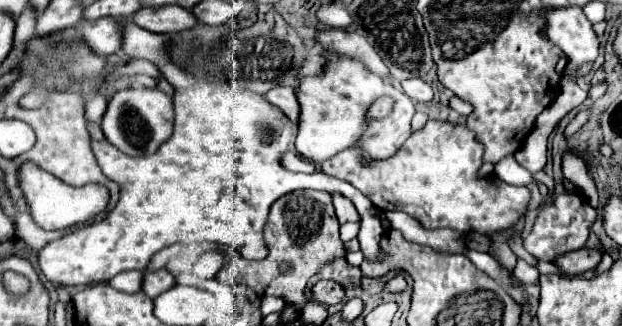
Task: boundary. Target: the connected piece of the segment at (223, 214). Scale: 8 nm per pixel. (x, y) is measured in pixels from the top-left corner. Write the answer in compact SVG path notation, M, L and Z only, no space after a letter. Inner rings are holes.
M197 83L187 93L175 93L175 129L173 135L159 147L157 153L147 157L127 157L119 153L109 141L93 141L93 153L99 155L101 171L121 185L121 197L117 207L101 223L77 229L63 239L51 241L39 251L39 265L45 277L57 285L89 285L109 281L121 271L147 269L151 257L173 243L189 241L215 241L225 243L241 251L245 259L263 259L267 245L263 239L263 225L267 221L269 207L283 195L297 189L317 189L325 193L339 193L347 197L363 217L359 231L361 253L369 261L383 261L387 253L379 247L383 227L379 221L381 209L375 207L359 189L351 183L327 177L323 173L303 175L291 173L281 167L281 155L286 153L289 141L295 139L293 123L279 113L273 105L247 89L237 89L229 83Z

